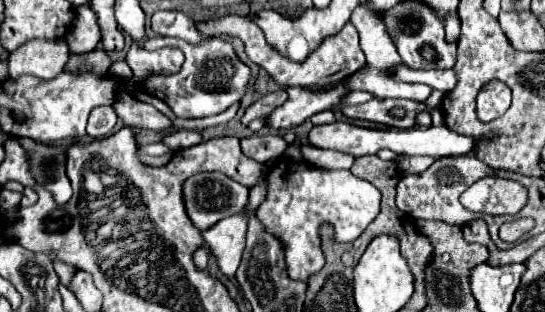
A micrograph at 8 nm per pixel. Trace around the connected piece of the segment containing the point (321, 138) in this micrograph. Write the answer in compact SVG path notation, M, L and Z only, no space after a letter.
M330 123L330 125L318 125L312 127L308 133L308 141L314 147L320 149L336 149L342 153L348 153L352 157L360 155L376 155L380 149L390 149L396 155L430 155L430 157L448 157L448 155L462 155L462 153L472 153L472 145L476 143L474 139L466 135L458 135L454 131L448 131L444 125L440 127L428 127L428 129L366 129L366 127L356 127L352 123Z

